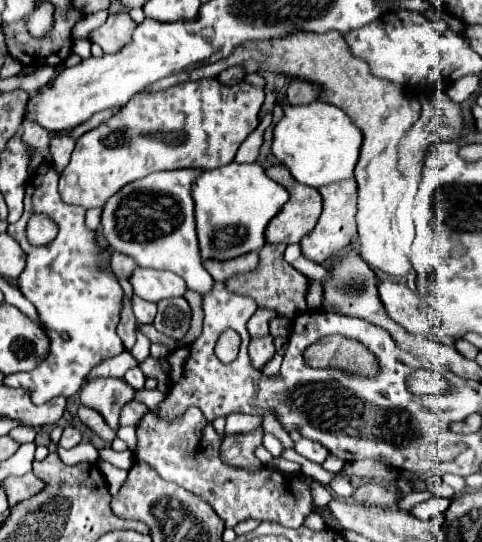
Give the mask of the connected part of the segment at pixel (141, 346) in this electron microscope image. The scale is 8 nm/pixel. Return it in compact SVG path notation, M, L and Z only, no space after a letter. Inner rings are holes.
M137 332L137 342L135 342L133 350L131 350L133 358L137 358L137 362L141 362L143 358L147 358L149 356L149 346L151 346L151 342L147 340L147 336L143 336L141 332Z

